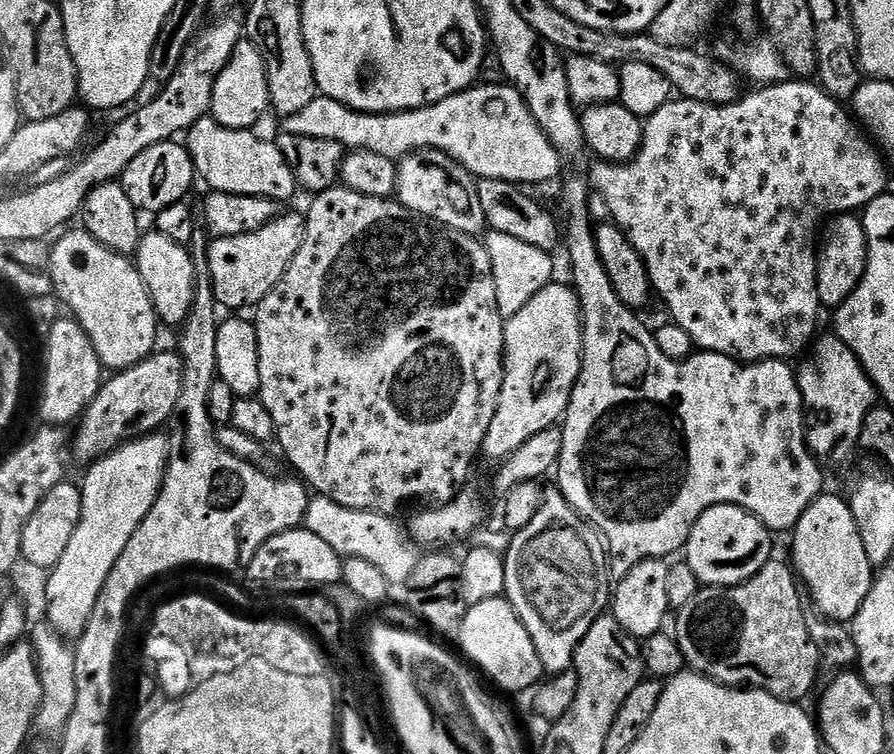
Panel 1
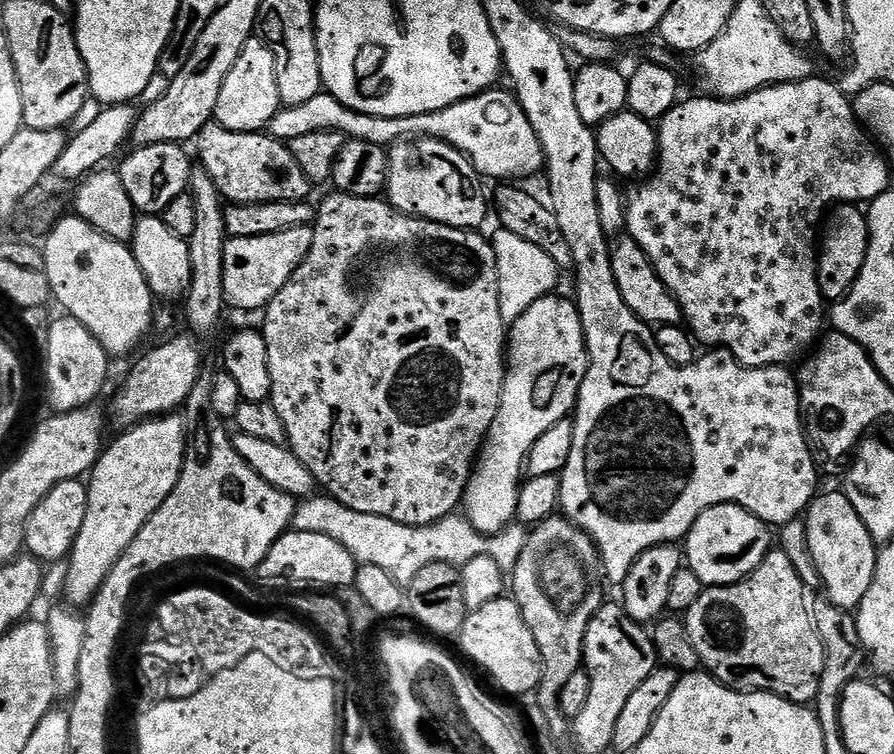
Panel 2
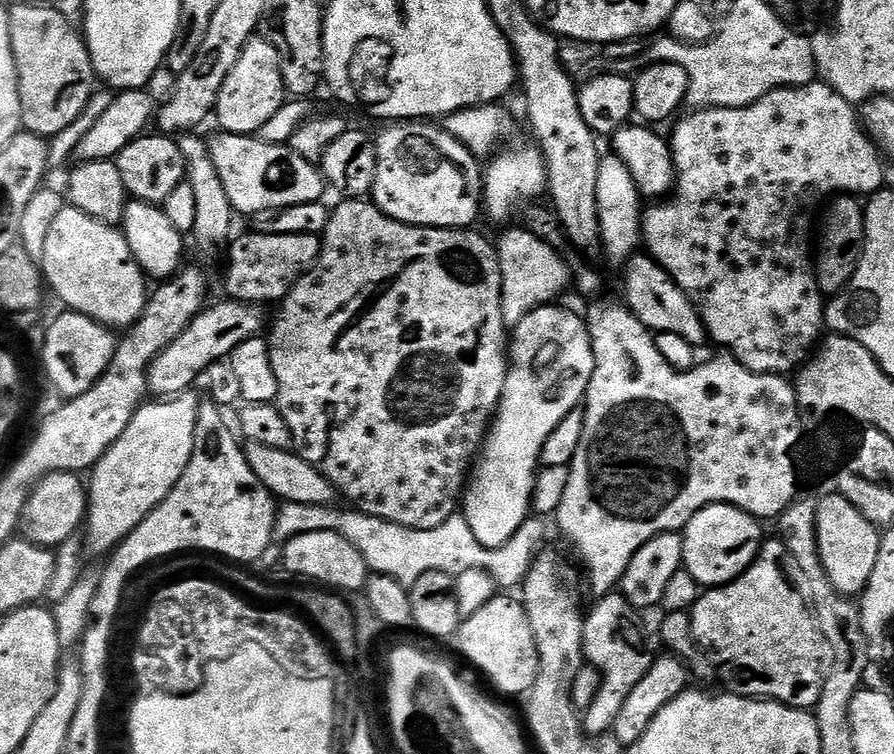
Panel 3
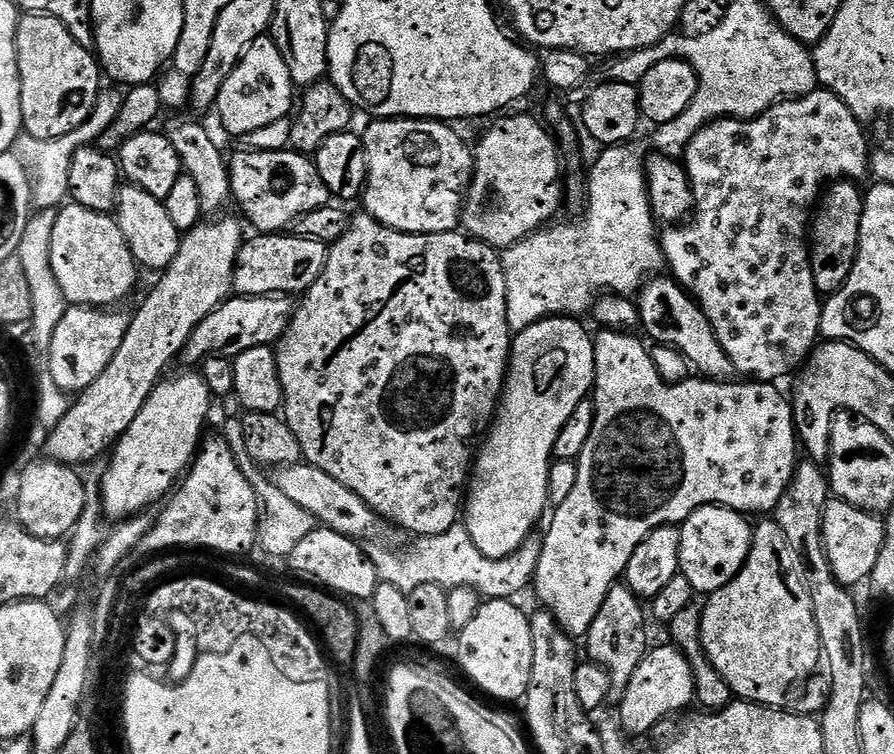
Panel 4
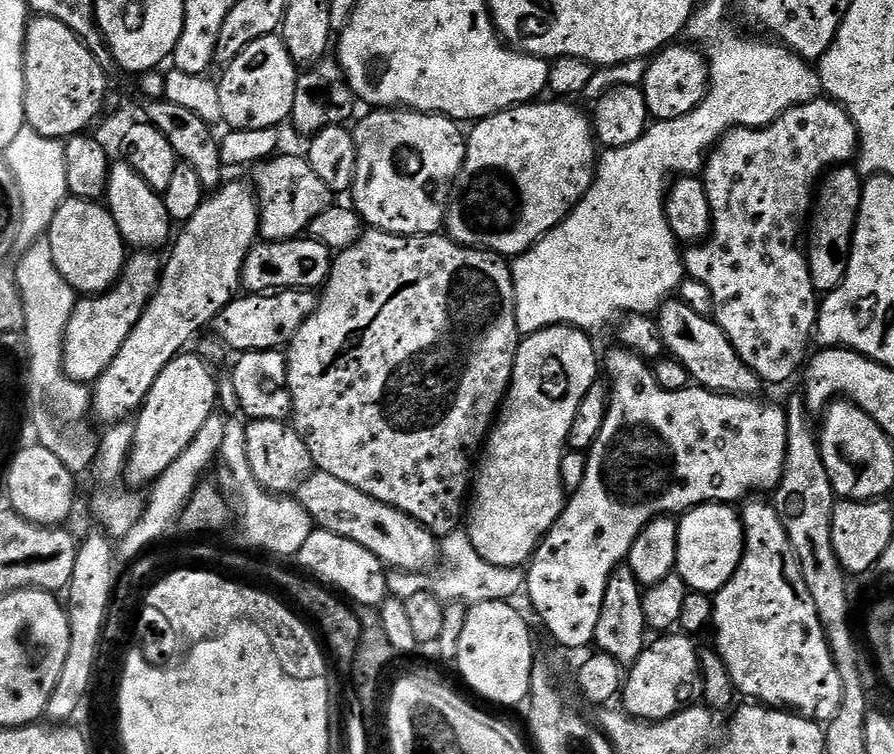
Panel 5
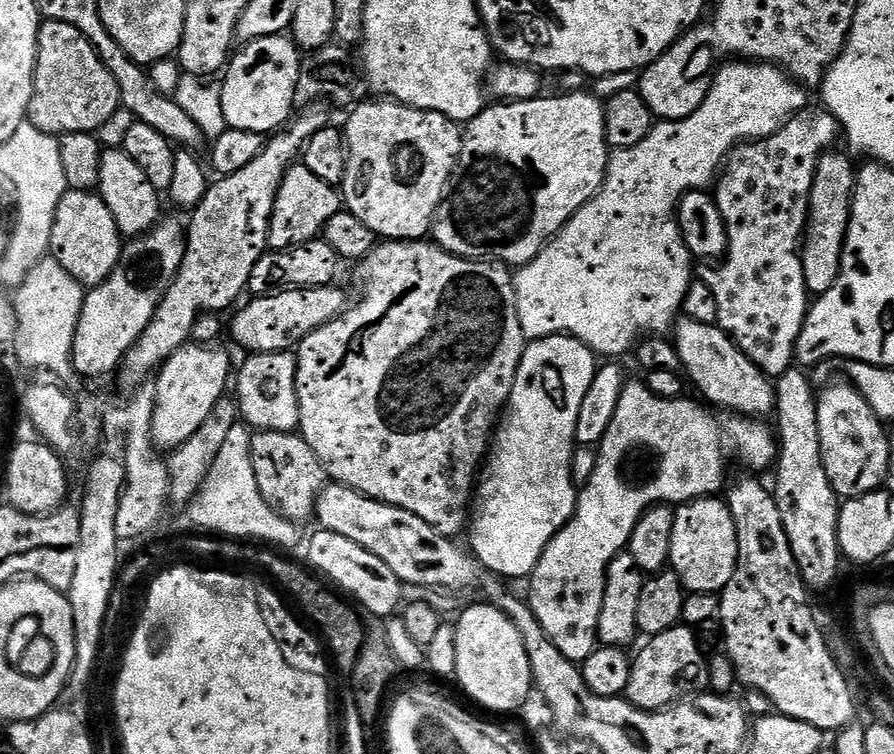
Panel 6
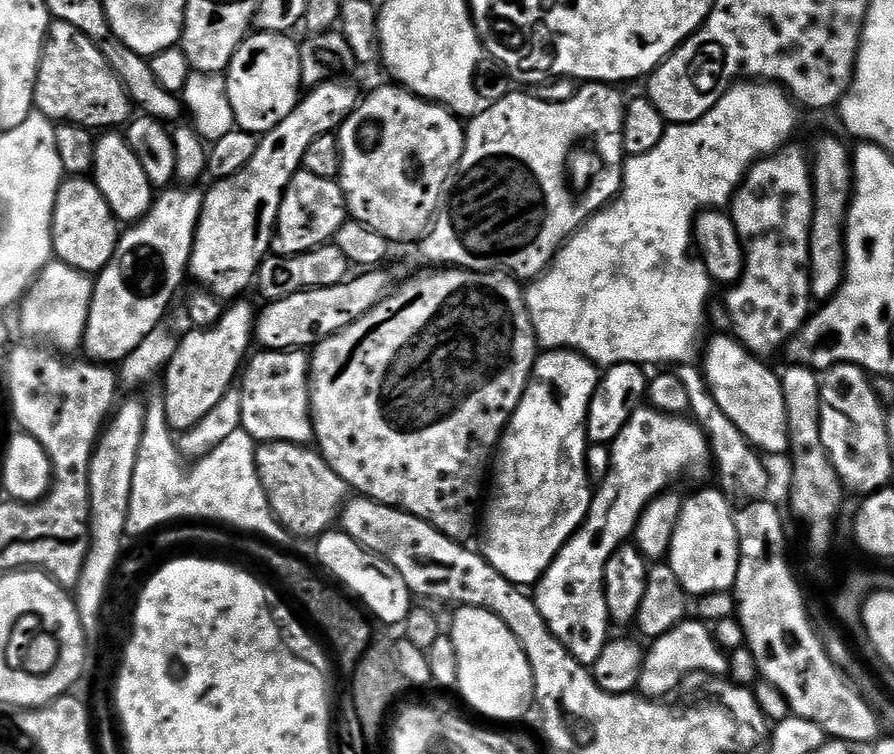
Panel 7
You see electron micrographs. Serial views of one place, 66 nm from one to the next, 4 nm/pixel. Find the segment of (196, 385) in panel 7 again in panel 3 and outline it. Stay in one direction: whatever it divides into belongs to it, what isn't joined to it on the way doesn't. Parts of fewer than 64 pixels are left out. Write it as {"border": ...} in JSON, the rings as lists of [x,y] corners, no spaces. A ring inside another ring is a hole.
{"border":[[[195,391],[182,392],[171,398],[160,398],[151,404],[145,402],[140,405],[130,426],[122,430],[122,438],[102,454],[95,468],[91,469],[86,487],[88,490],[88,510],[86,513],[86,548],[101,558],[107,557],[122,541],[127,538],[138,525],[154,510],[164,499],[170,490],[182,478],[186,466],[190,462],[190,454],[194,450],[194,426],[200,400],[195,396]]]}

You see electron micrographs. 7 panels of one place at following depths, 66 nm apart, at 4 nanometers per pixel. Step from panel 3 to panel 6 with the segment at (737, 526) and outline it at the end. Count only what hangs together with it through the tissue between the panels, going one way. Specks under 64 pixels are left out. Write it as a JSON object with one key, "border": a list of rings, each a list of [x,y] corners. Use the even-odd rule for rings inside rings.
{"border":[[[701,498],[675,509],[674,534],[670,538],[670,568],[688,592],[719,593],[736,569],[738,542],[732,511],[720,498]]]}

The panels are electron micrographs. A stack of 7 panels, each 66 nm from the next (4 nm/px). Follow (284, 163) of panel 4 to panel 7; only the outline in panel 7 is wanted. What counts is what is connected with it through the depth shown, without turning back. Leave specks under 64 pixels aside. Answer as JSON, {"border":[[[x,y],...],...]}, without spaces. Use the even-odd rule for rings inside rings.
{"border":[[[303,170],[298,171],[294,174],[294,178],[290,178],[290,186],[286,186],[284,191],[284,201],[276,219],[271,251],[277,256],[297,256],[303,252],[321,248],[324,244],[335,241],[338,230],[349,219],[348,203],[344,201],[344,192],[336,180],[318,178],[318,174],[310,174]]]}

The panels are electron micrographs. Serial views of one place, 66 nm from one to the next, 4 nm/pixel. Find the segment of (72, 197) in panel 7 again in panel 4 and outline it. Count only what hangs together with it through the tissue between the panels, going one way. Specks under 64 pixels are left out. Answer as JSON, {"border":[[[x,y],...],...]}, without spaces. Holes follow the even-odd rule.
{"border":[[[65,203],[57,211],[54,238],[50,238],[50,266],[65,300],[72,306],[116,306],[132,292],[138,265],[122,238],[122,230],[109,213],[86,210],[86,206]]]}

